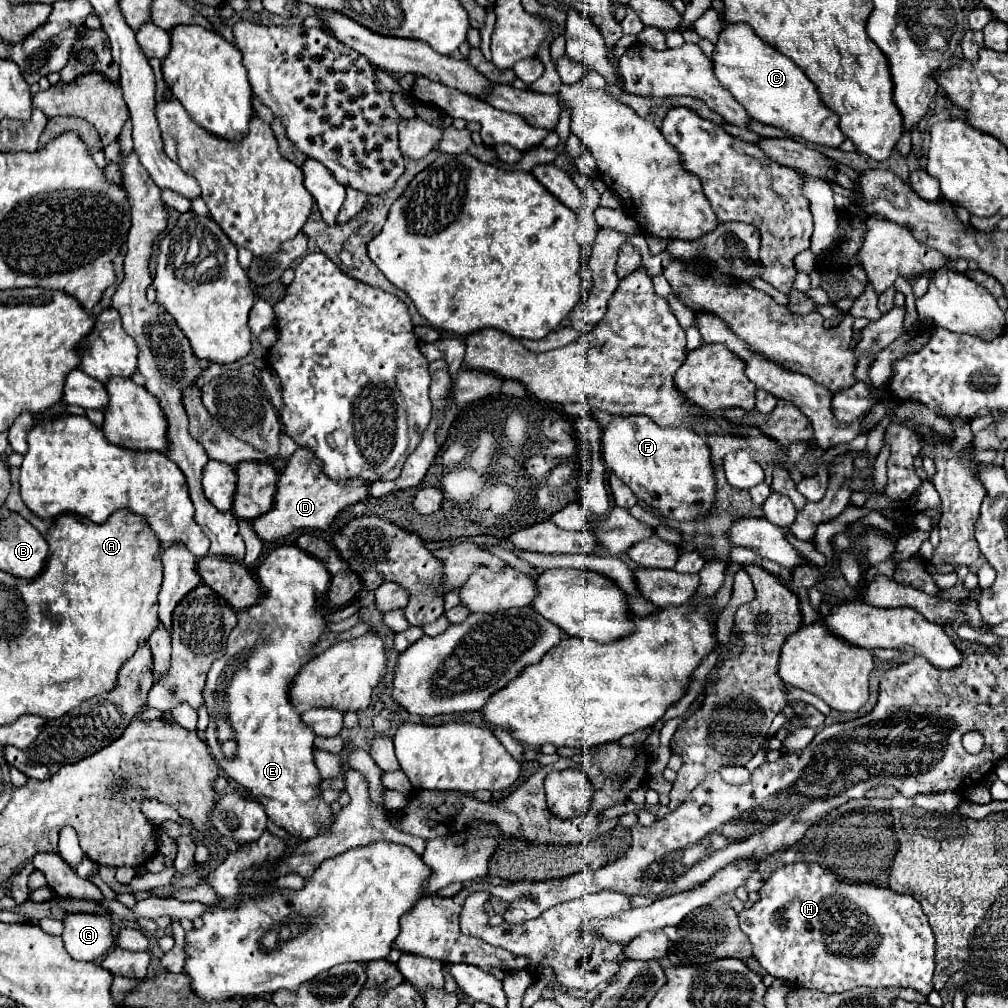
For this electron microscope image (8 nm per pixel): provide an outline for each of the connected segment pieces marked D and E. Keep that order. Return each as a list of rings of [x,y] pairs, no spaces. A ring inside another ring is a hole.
[[[299,447],[287,459],[287,465],[279,475],[273,509],[253,519],[251,525],[263,541],[279,539],[295,529],[327,529],[339,511],[343,511],[345,507],[357,501],[363,501],[367,495],[369,495],[369,485],[365,479],[353,477],[353,479],[335,481],[323,473],[321,461],[315,457],[315,453],[309,447]]]
[[[281,545],[273,549],[267,559],[263,559],[255,571],[255,579],[263,589],[261,599],[237,613],[237,625],[229,635],[227,651],[223,657],[213,661],[207,683],[203,689],[203,701],[209,711],[209,727],[205,731],[207,745],[215,755],[219,767],[237,783],[247,787],[259,803],[263,803],[269,819],[287,829],[291,835],[299,835],[301,839],[311,839],[317,835],[319,825],[333,823],[333,815],[329,805],[319,797],[319,777],[317,767],[313,763],[313,737],[315,733],[303,723],[301,713],[291,701],[291,687],[299,673],[299,669],[313,659],[313,647],[319,637],[327,631],[329,619],[325,615],[325,607],[319,605],[319,597],[327,595],[327,587],[331,583],[331,575],[325,569],[323,561],[309,555],[297,545]],[[225,717],[235,731],[237,751],[233,757],[225,757],[223,743],[217,737],[217,721]]]

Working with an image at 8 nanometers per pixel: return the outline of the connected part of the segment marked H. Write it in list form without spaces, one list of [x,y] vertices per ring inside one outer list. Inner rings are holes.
[[[791,863],[791,865],[785,865],[781,869],[777,869],[765,883],[763,887],[759,889],[759,899],[749,907],[749,909],[743,909],[739,913],[739,925],[743,929],[743,933],[749,937],[751,945],[753,945],[753,957],[763,965],[763,969],[777,977],[777,979],[785,979],[789,985],[795,985],[795,987],[807,987],[807,989],[821,989],[825,993],[843,993],[843,991],[849,991],[849,989],[855,989],[855,987],[911,987],[923,995],[929,995],[933,991],[933,969],[935,969],[935,963],[933,963],[933,947],[935,947],[935,937],[933,937],[933,931],[931,931],[931,925],[927,921],[927,915],[923,913],[921,909],[921,903],[909,895],[903,895],[903,893],[897,893],[893,889],[883,889],[883,887],[877,887],[877,885],[869,885],[869,883],[863,883],[863,885],[857,885],[857,883],[845,883],[841,879],[835,877],[835,873],[831,873],[829,869],[823,869],[821,865],[817,863]]]

